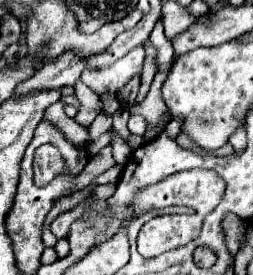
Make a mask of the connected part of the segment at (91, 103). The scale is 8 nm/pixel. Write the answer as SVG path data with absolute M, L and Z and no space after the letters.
M80 79L74 85L75 96L80 102L80 110L74 120L88 129L96 116L102 112L102 103L97 94L88 88Z

